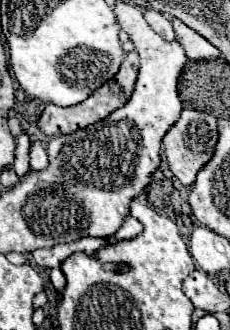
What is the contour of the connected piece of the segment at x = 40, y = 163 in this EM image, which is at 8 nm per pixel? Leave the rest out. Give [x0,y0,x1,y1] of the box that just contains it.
[31,141,47,169]

